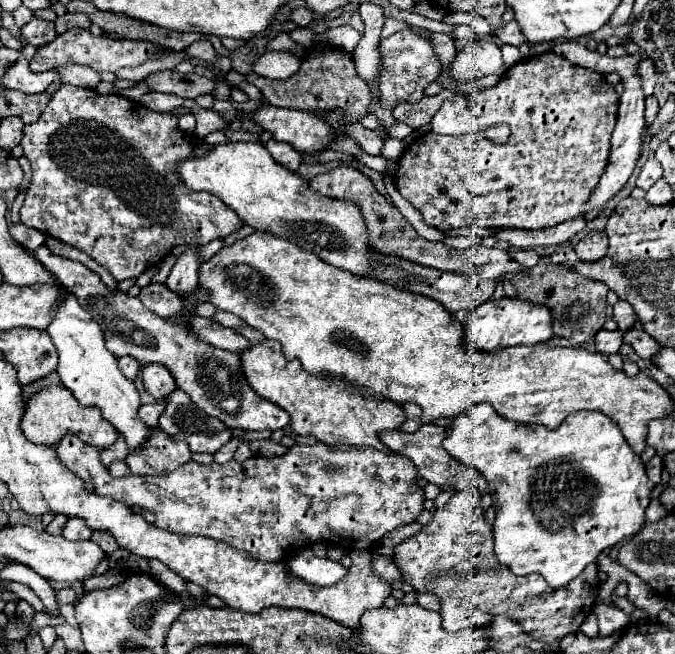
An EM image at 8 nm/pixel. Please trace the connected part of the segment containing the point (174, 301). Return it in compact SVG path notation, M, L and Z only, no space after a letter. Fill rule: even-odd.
M151 283L151 285L143 287L139 293L139 299L147 309L155 311L157 315L161 315L165 319L179 315L181 303L183 303L181 297L175 295L173 291L167 291L167 287L163 283Z

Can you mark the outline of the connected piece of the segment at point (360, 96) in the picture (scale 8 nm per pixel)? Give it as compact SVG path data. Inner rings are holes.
M317 47L301 63L301 69L285 81L271 81L271 79L265 79L257 73L249 73L247 81L251 85L255 85L271 105L277 105L277 107L303 109L303 111L315 111L315 109L335 111L335 109L341 109L341 111L345 111L349 121L359 121L363 115L369 113L369 103L371 103L369 87L363 79L359 79L357 71L355 71L353 57L341 49Z

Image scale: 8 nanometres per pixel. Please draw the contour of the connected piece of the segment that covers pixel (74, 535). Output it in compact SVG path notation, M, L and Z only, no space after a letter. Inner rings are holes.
M69 519L65 529L63 529L63 537L69 541L81 541L81 539L89 539L91 537L91 529L81 521L81 519Z

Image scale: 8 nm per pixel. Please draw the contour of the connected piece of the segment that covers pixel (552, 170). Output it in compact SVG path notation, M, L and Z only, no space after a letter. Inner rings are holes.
M543 53L509 67L501 81L485 93L489 97L487 125L507 125L511 131L509 139L499 145L489 141L483 131L459 137L437 133L421 135L397 161L397 171L393 175L397 191L421 211L427 225L439 231L463 225L537 231L583 215L583 205L609 163L609 141L619 107L615 87L597 71L579 67L557 53Z

